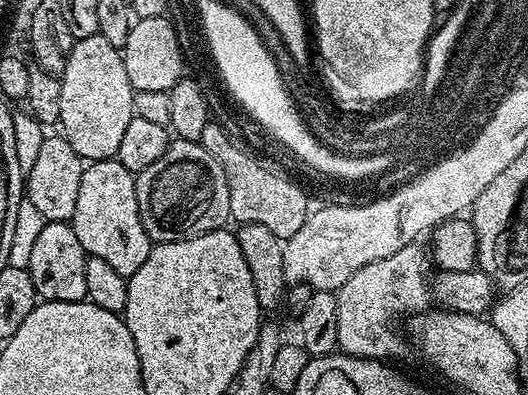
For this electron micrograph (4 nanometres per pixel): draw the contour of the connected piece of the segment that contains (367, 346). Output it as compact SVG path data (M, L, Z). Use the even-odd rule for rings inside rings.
M417 244L408 246L395 252L395 256L387 256L359 268L359 272L355 272L355 276L336 291L339 304L337 350L340 353L382 360L397 360L393 358L404 356L407 338L397 331L401 314L414 316L428 311L431 306L431 258L419 247Z

